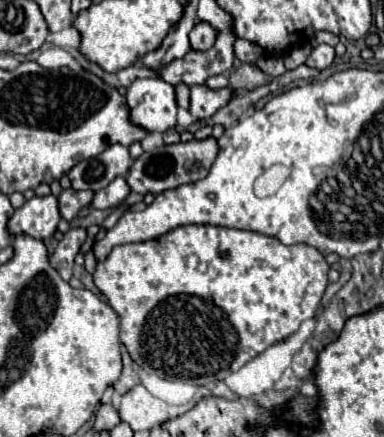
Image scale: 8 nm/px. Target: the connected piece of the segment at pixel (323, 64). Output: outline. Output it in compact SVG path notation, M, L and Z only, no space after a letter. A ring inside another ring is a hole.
M318 45L318 47L310 53L306 65L322 71L322 69L326 69L328 65L332 65L332 61L334 61L334 47L330 47L330 45Z

